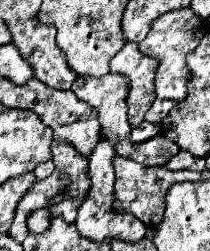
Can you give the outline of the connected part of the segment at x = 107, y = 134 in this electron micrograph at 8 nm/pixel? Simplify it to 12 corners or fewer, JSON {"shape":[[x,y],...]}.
{"shape":[[78,76],[72,92],[98,112],[100,136],[130,138],[128,82]]}

